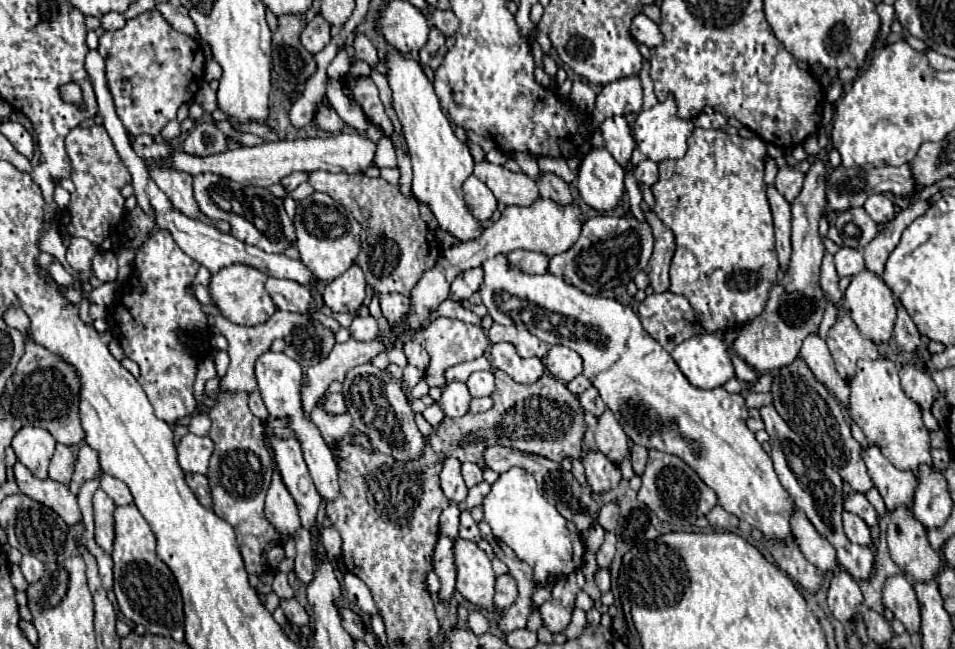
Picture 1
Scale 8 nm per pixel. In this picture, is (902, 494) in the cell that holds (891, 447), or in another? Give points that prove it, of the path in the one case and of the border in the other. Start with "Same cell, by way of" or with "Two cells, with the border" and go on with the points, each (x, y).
Two cells, with the border (870, 445), (879, 447), (880, 451), (892, 462), (894, 467), (916, 474)

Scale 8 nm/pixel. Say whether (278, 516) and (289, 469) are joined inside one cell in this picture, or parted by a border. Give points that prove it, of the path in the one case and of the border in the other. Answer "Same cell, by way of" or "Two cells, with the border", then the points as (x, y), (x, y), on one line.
Two cells, with the border (274, 461), (277, 463), (277, 468), (290, 495), (292, 495), (296, 502), (302, 527)

